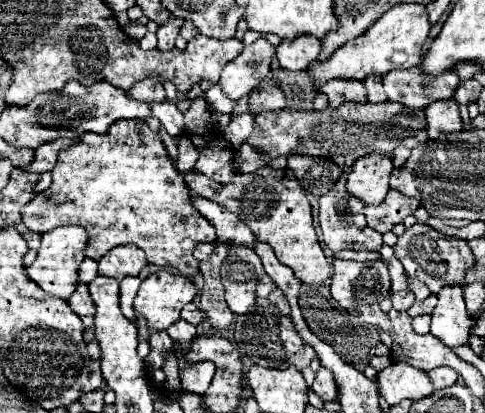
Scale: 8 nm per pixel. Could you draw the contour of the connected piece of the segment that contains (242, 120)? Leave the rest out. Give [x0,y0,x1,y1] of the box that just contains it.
[223,113,253,149]

